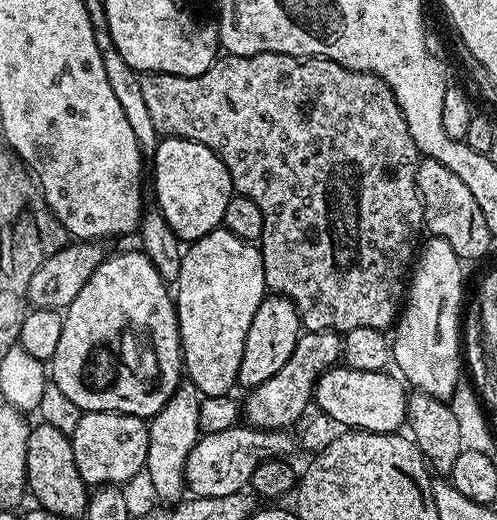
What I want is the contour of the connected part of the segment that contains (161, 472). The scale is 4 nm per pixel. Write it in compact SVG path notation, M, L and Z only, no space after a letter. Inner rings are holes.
M181 380L174 395L167 400L166 406L149 420L146 477L149 477L153 491L164 500L161 502L177 502L185 492L186 459L201 436L200 424L198 423L198 407L201 396L192 381Z

